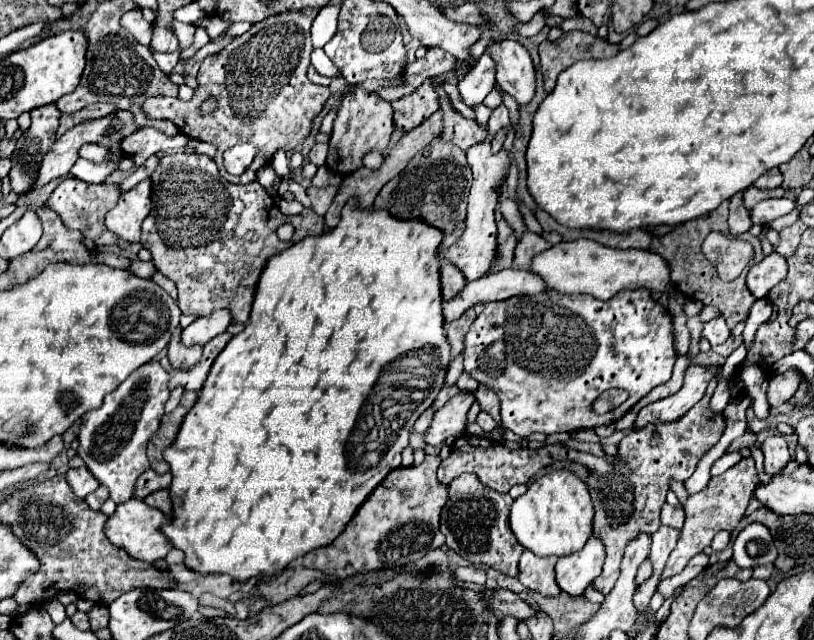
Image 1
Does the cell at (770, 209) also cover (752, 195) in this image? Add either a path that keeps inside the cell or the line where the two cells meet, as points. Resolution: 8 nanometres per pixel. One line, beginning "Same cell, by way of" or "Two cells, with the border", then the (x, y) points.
Two cells, with the border (748, 209), (752, 208), (752, 206), (758, 205), (758, 202), (762, 202), (762, 200), (785, 197)

